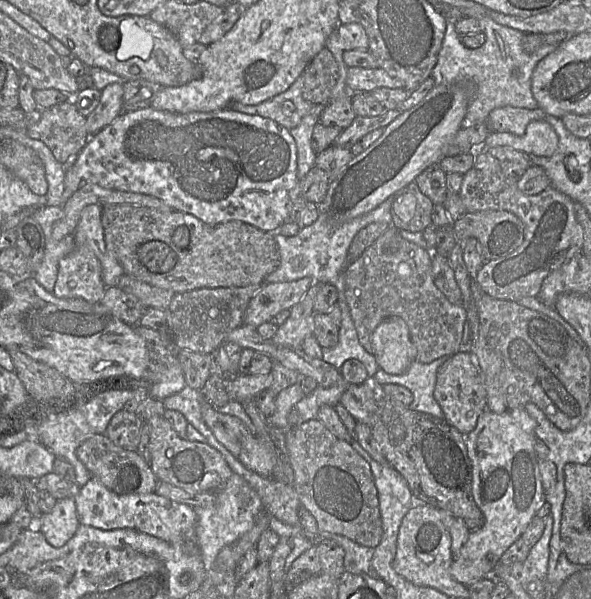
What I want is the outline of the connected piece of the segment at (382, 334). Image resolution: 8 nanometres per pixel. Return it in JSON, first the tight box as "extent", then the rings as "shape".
{"extent":[371,316,416,375],"shape":[[[398,316],[383,320],[374,330],[371,343],[378,366],[388,374],[401,375],[416,360],[408,326]]]}

